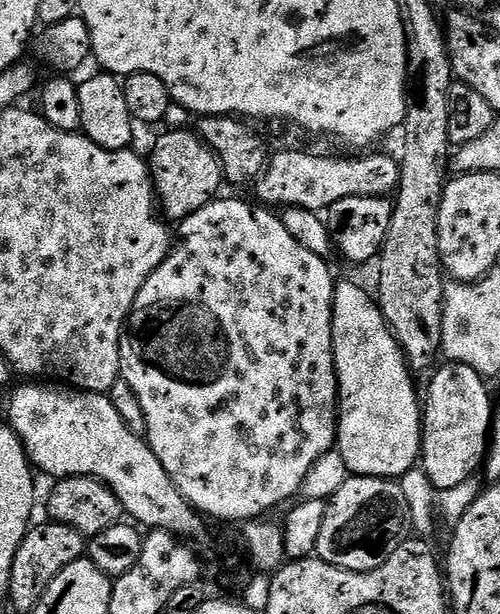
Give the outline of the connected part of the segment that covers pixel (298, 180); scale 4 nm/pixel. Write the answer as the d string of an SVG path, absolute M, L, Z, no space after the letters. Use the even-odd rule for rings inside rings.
M283 150L270 157L268 165L253 188L262 205L276 208L296 207L320 213L351 196L392 195L400 185L400 161L389 154L371 154L365 158L327 158L299 150Z

